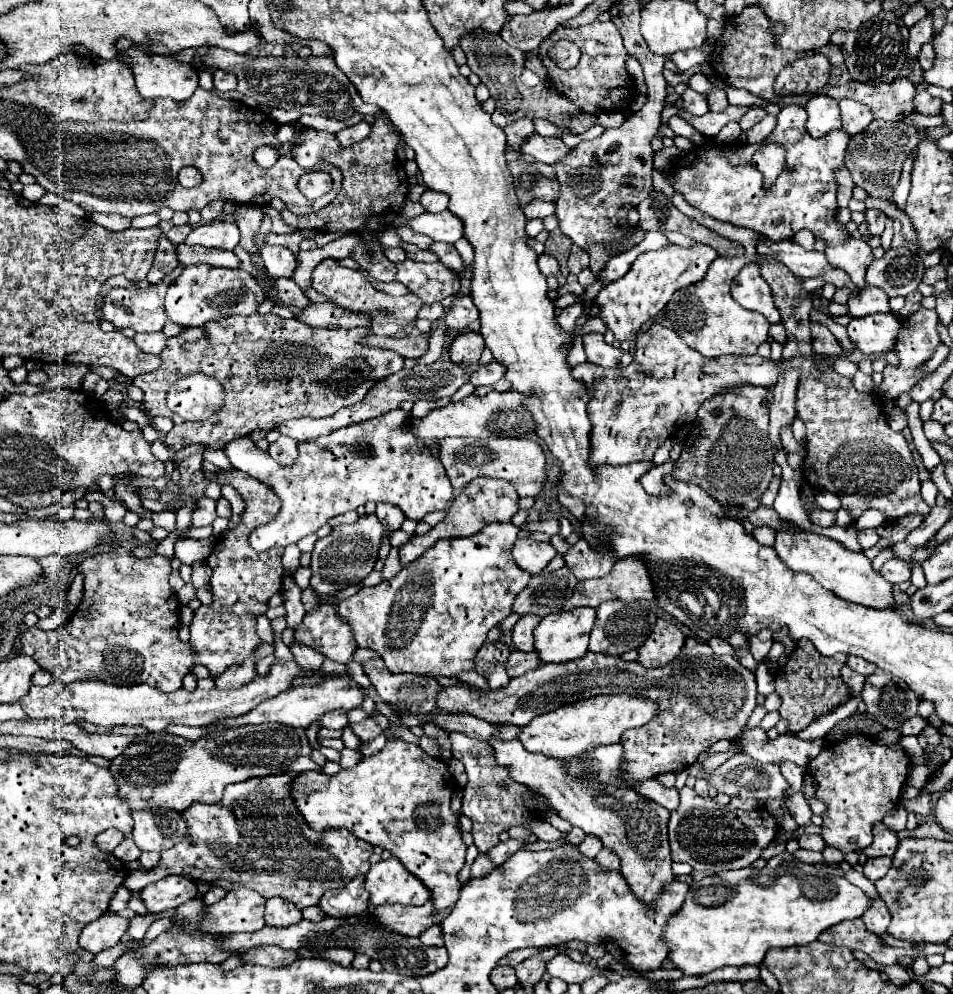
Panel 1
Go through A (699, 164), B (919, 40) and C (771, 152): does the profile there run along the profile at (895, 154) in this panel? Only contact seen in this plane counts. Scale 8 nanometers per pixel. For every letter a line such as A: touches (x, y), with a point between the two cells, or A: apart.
A: touches (845, 150)
B: apart
C: apart

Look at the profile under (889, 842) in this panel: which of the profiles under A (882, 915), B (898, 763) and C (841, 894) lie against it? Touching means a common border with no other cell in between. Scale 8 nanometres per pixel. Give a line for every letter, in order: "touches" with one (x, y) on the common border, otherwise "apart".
A: apart
B: touches (872, 835)
C: apart

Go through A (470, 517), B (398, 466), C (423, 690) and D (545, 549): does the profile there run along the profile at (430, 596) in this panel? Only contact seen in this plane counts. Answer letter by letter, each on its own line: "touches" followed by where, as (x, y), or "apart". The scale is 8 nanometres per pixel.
A: touches (453, 538)
B: apart
C: touches (402, 672)
D: touches (515, 562)

